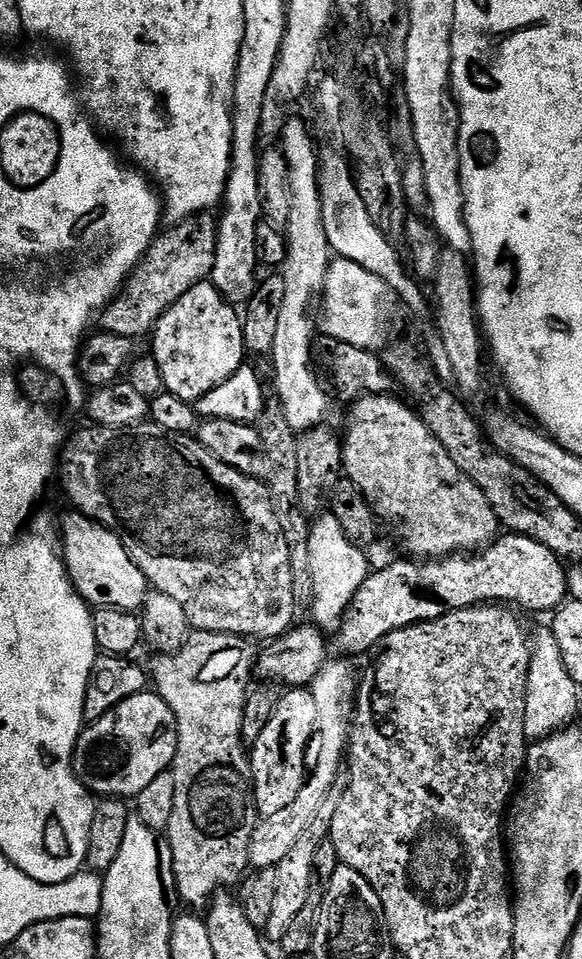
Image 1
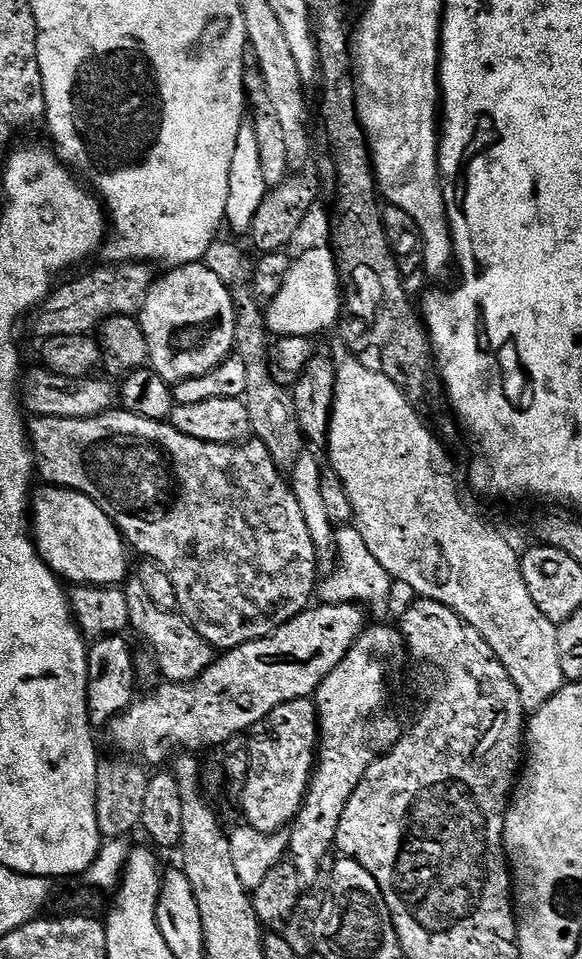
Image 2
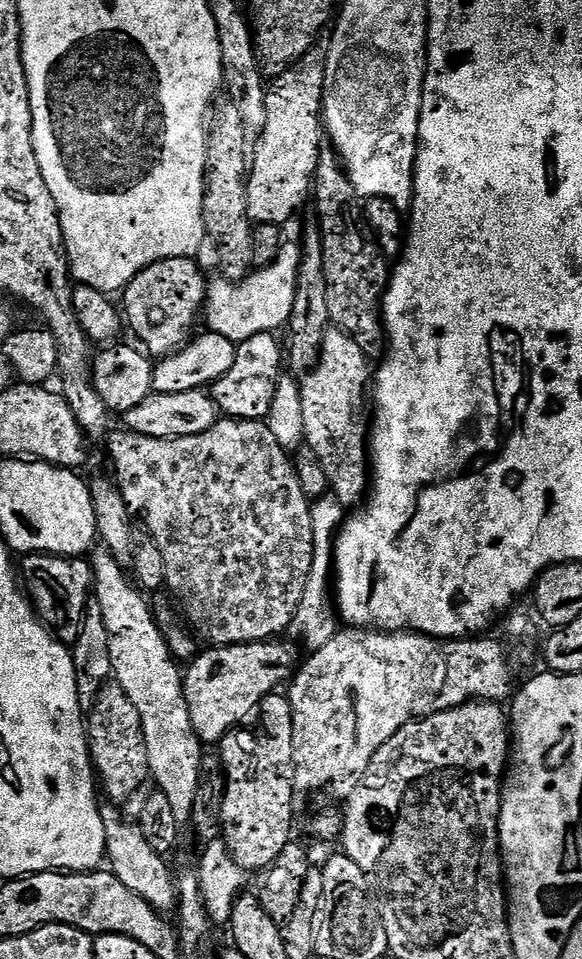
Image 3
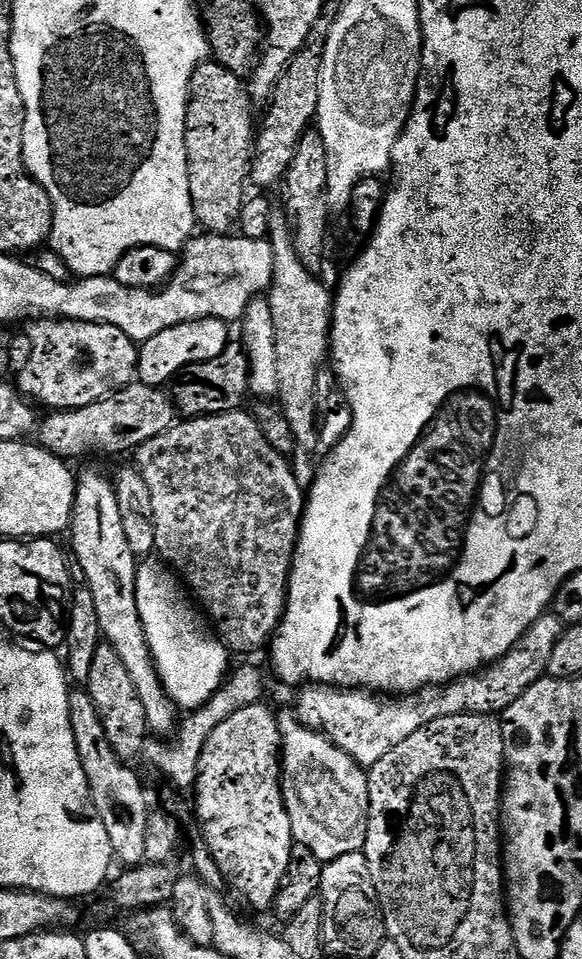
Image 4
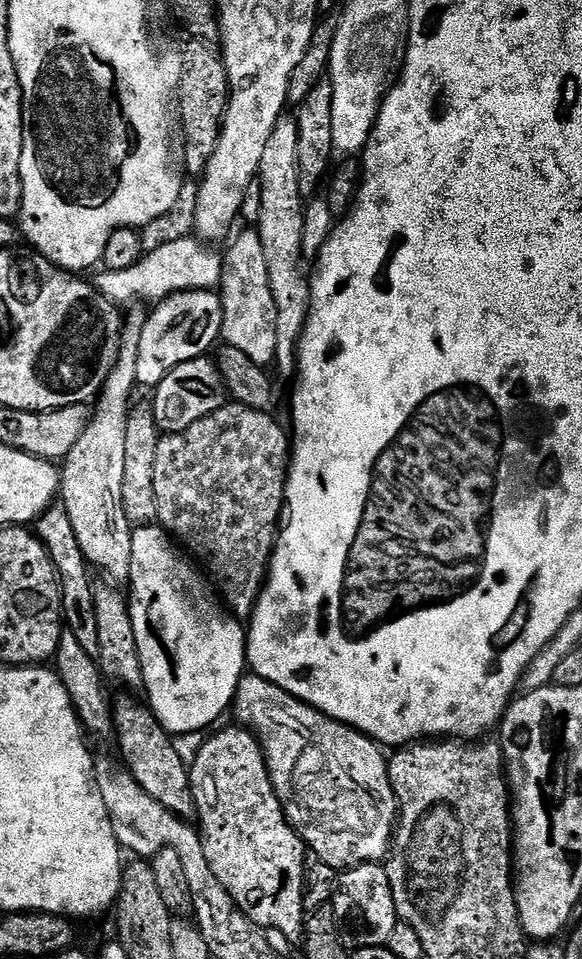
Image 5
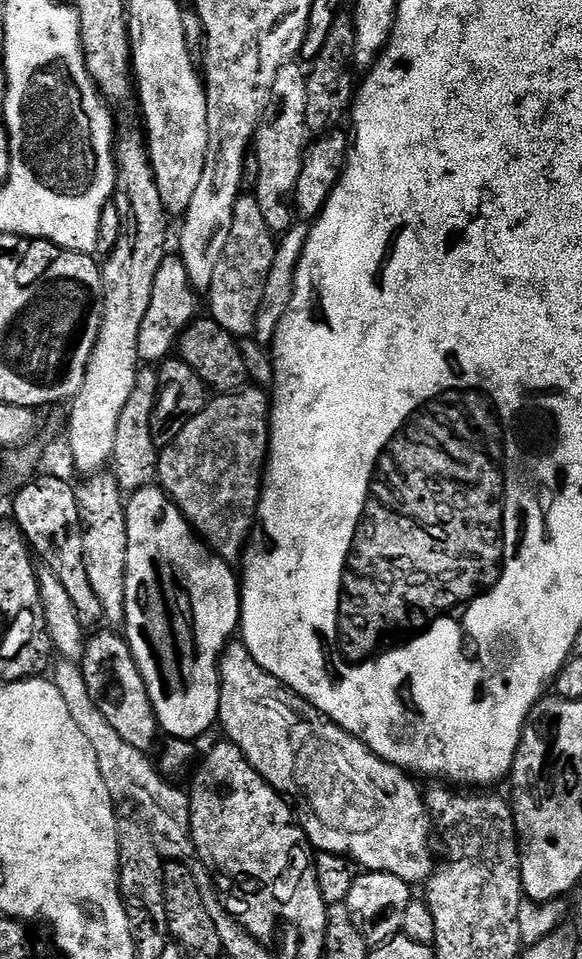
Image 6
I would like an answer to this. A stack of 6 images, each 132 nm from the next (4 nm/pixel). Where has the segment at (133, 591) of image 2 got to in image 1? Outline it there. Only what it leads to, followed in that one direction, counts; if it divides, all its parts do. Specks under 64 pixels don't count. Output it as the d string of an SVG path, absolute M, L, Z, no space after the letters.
M193 631L189 635L188 641L182 646L182 650L171 654L160 654L155 657L152 668L150 667L150 680L154 685L154 690L174 710L174 718L178 722L178 750L172 760L170 769L174 778L174 814L170 814L170 822L166 829L166 839L172 851L172 865L174 866L174 878L176 879L176 892L186 903L189 909L207 909L213 896L221 890L228 890L231 886L239 885L249 871L248 851L250 850L250 838L254 838L254 830L258 823L258 813L256 810L256 787L252 784L252 762L249 749L242 742L242 722L244 721L244 707L248 701L250 685L253 683L252 672L258 668L258 648L249 637L231 636L221 632Z

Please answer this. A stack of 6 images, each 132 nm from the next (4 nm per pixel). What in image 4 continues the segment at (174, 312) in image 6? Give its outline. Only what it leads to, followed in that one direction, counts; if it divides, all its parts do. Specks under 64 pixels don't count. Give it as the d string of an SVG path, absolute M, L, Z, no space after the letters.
M202 318L194 322L182 322L170 330L162 330L162 334L154 334L154 338L143 341L138 348L140 361L136 364L136 370L139 383L151 388L164 388L186 366L218 358L218 354L222 354L222 350L229 346L228 328L229 325L223 320Z

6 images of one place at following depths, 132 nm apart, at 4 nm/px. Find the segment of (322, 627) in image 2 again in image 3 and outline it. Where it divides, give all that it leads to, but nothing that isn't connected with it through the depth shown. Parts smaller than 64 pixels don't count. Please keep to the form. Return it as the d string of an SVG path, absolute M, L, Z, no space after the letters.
M261 642L258 644L226 644L223 646L212 646L207 650L209 652L201 651L199 655L191 661L192 664L189 668L186 668L186 671L183 673L184 678L184 693L186 694L186 706L190 706L190 722L194 722L194 730L198 734L201 745L212 746L219 745L220 741L224 739L225 736L229 735L233 730L239 729L240 724L248 715L255 713L259 709L261 702L268 696L273 695L277 691L276 688L281 684L281 686L287 685L291 681L294 673L298 668L298 659L296 660L296 648L297 645L292 642L285 642L286 644L276 644L280 642Z

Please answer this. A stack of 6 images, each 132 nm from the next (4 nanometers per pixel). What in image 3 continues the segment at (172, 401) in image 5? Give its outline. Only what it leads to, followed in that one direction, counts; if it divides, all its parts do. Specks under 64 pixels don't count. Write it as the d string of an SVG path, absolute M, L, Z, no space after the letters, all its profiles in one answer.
M263 332L237 344L234 366L210 385L212 401L225 417L267 421L270 406L274 406L274 394L278 394L280 377L286 372L286 352L276 338L273 333Z

